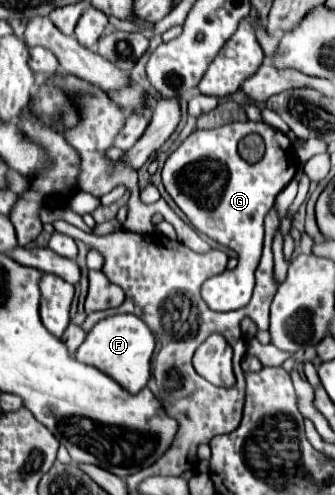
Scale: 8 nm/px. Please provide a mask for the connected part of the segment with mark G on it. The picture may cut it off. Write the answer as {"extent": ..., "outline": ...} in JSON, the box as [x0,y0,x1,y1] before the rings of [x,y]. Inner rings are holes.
{"extent":[163,122,297,312],"outline":[[[231,122],[213,130],[197,130],[189,134],[185,142],[165,160],[163,186],[167,194],[173,198],[173,202],[189,218],[195,230],[235,250],[238,256],[237,268],[225,270],[219,276],[213,276],[205,280],[205,284],[201,286],[201,296],[211,310],[229,312],[229,310],[245,308],[249,304],[253,288],[255,288],[255,270],[257,270],[263,248],[263,218],[273,206],[277,194],[293,180],[295,172],[297,172],[297,158],[293,154],[291,140],[283,132],[267,126],[265,122]],[[251,132],[257,132],[265,140],[265,156],[257,164],[247,164],[237,152],[239,140]]]}

